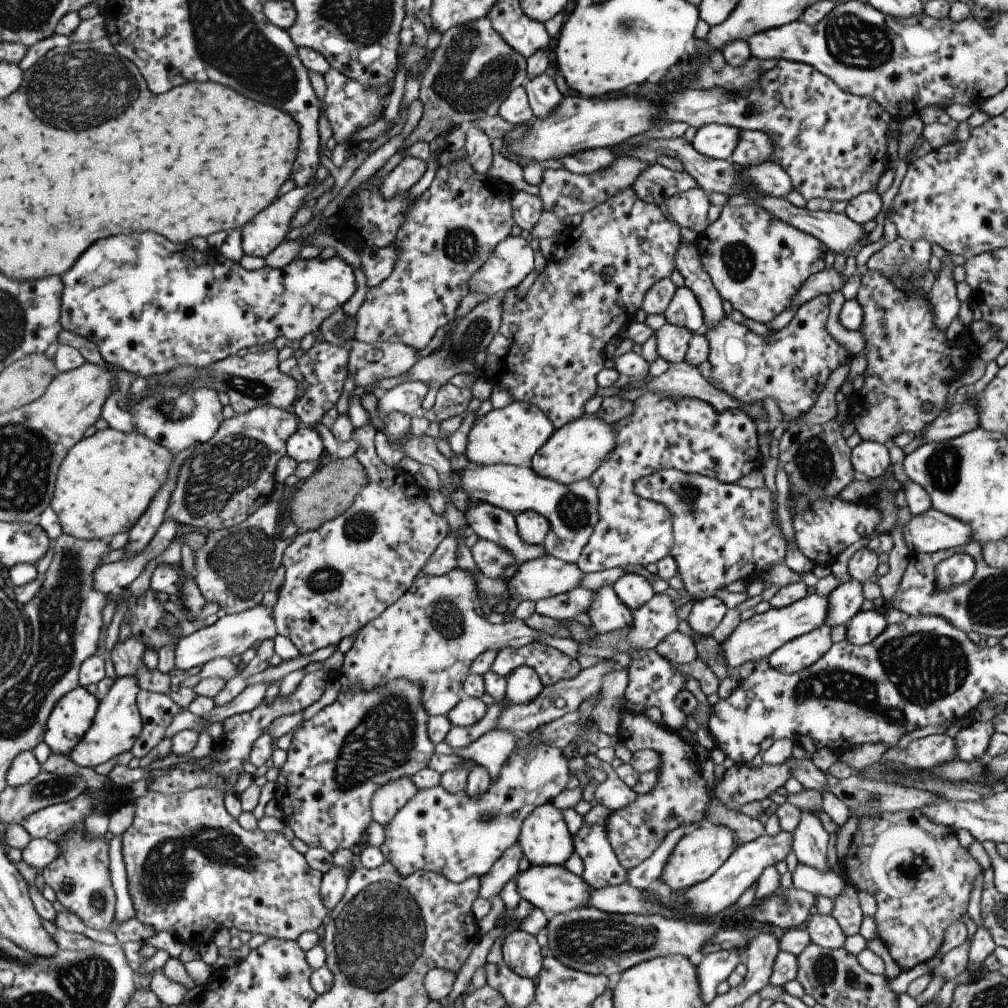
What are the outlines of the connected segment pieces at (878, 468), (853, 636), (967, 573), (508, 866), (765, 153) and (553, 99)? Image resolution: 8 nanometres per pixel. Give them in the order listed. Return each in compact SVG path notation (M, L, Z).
M860 441L850 449L850 463L866 478L881 476L890 468L887 448L875 441Z
M874 609L857 612L845 624L845 639L852 645L864 645L871 642L886 627L887 623L882 615Z
M953 551L951 556L936 564L935 586L933 588L944 589L949 585L960 585L971 578L974 571L973 559L958 551Z
M517 843L507 849L491 865L491 868L479 877L480 885L477 897L489 901L493 896L497 896L503 890L503 886L518 873L517 866L519 864L517 862L521 856L522 852Z
M741 129L729 160L739 167L756 165L769 161L771 151L772 142L766 134L761 131Z
M545 73L528 79L522 87L527 95L529 108L537 119L547 118L562 99L555 81Z

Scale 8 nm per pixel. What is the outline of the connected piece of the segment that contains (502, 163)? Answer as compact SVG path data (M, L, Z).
M492 139L490 142L491 154L493 155L493 162L489 166L487 175L494 179L499 179L511 185L515 190L522 190L527 194L537 195L538 185L527 184L523 177L522 171L518 164L503 158L500 154L500 149L503 146L503 139Z

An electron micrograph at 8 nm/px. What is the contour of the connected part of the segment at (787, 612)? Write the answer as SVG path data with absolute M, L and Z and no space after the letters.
M815 593L805 595L802 599L796 600L786 607L778 609L769 607L764 613L754 614L747 620L739 621L731 633L726 636L720 645L718 644L720 657L729 669L741 666L747 660L755 662L759 659L765 659L782 644L823 624L827 614L827 596L820 597Z

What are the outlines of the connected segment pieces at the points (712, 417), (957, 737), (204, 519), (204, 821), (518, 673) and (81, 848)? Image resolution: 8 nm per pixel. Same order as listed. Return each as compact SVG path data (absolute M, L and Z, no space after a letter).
M645 393L631 401L631 410L612 424L615 432L612 451L609 451L597 470L587 479L596 490L598 519L575 561L583 574L614 566L621 568L627 564L639 564L644 567L668 554L672 545L671 515L663 505L641 498L634 491L634 484L643 476L663 469L679 469L685 473L712 476L722 483L734 483L741 476L761 466L754 422L739 409L717 411L708 402L687 397L673 404L667 397Z
M973 720L969 725L961 727L952 738L956 756L968 763L981 760L993 732L990 722Z
M270 404L257 405L243 414L223 419L212 438L190 449L186 463L176 472L174 487L169 495L164 520L171 519L178 528L191 526L200 530L216 531L239 524L257 508L270 500L277 460L286 454L286 440L299 427L299 420L291 409L275 408Z
M196 788L191 789L182 793L177 793L175 795L164 795L161 793L158 793L157 791L145 791L145 793L135 798L131 798L129 795L124 795L122 801L117 804L119 806L122 802L127 802L129 800L129 803L134 803L135 805L135 813L133 816L133 820L129 827L121 834L121 854L122 854L122 861L124 862L124 868L126 872L126 882L127 882L127 890L132 902L132 906L134 908L134 917L141 923L144 924L146 927L152 928L155 933L165 931L170 933L171 935L175 936L179 942L183 943L185 946L191 947L197 947L199 945L204 945L205 943L208 943L212 940L213 932L219 928L227 928L228 930L230 928L237 928L237 930L244 930L245 932L248 932L251 935L254 934L263 934L263 936L267 936L268 939L270 938L276 938L276 939L285 939L288 941L295 941L297 940L298 936L300 934L303 934L304 932L320 932L321 927L323 926L324 922L327 918L327 912L328 910L324 907L324 904L321 902L318 890L320 887L320 878L322 873L320 873L318 870L312 869L305 860L305 857L295 851L293 847L291 847L291 844L289 841L279 832L279 831L268 831L263 832L260 829L254 829L253 831L244 830L239 826L239 824L236 821L235 817L231 817L227 811L225 811L225 807L223 807L223 793L220 793L218 790L215 789L208 789L208 788Z
M516 666L506 678L505 700L509 704L525 704L542 691L537 673L528 666Z
M83 824L71 827L55 842L58 855L41 869L44 884L50 886L67 911L77 915L85 927L108 930L113 922L115 895L109 881L108 843L103 837L89 834Z

